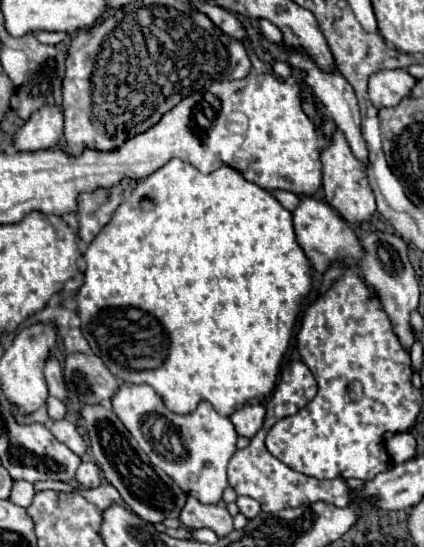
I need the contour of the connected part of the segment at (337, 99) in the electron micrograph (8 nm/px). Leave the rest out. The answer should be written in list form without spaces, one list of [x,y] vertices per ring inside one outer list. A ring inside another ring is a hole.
[[[291,53],[287,63],[289,63],[291,67],[299,67],[299,69],[303,69],[303,71],[307,73],[307,85],[311,87],[313,95],[319,99],[319,103],[323,103],[327,115],[329,115],[329,117],[335,121],[335,125],[345,133],[353,155],[355,155],[355,157],[365,165],[365,169],[367,169],[367,167],[369,167],[369,151],[367,151],[367,143],[365,143],[363,137],[361,137],[361,113],[359,113],[359,105],[357,105],[353,87],[349,87],[349,83],[345,83],[345,79],[341,79],[341,73],[339,73],[339,71],[323,73],[323,71],[321,71],[307,55],[303,55],[303,53]]]

